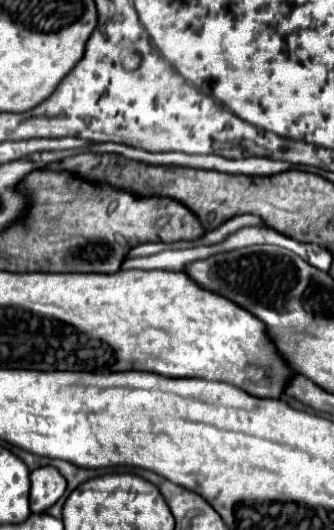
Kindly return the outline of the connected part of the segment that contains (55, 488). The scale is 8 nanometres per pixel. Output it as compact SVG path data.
M43 466L31 472L31 512L45 512L65 492L67 482L53 466Z

